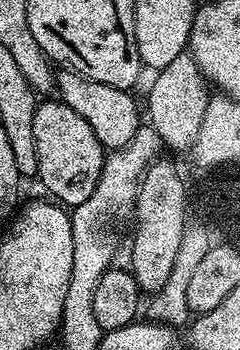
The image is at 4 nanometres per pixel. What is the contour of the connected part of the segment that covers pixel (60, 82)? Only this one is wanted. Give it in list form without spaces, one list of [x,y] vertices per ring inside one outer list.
[[[62,67],[56,73],[56,93],[65,105],[72,107],[92,127],[96,139],[100,139],[103,150],[109,151],[124,147],[131,142],[140,126],[140,105],[134,102],[134,93],[120,87],[108,87],[108,83],[96,83],[69,67]]]

